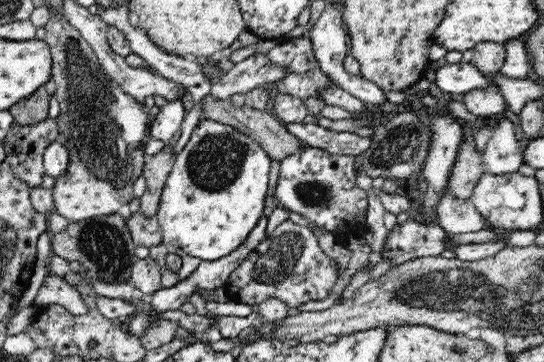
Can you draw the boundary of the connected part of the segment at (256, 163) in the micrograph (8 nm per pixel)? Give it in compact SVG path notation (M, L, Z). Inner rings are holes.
M206 118L199 120L192 136L176 155L174 164L178 168L170 171L155 212L164 244L170 243L201 260L216 260L237 249L263 217L271 161L265 149L237 128Z

